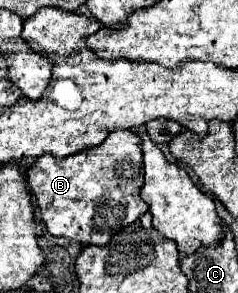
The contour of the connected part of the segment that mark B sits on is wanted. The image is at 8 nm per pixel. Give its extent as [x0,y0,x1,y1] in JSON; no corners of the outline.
[27,128,149,246]

